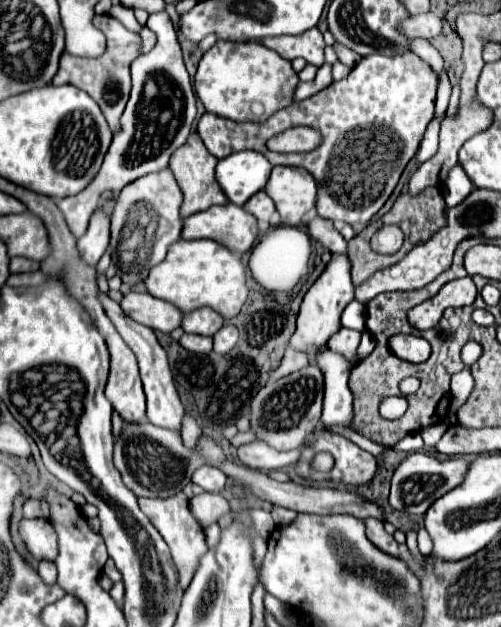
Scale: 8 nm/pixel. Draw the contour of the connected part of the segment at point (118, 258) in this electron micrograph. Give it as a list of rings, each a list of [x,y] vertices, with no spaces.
[[[169,169],[159,173],[139,177],[127,185],[119,197],[111,215],[111,261],[117,269],[117,277],[121,277],[127,285],[143,283],[153,265],[161,263],[167,255],[169,245],[181,239],[181,209],[183,193]]]

